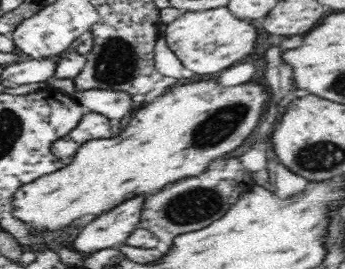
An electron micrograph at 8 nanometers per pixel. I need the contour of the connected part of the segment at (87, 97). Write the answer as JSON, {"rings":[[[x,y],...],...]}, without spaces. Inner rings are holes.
{"rings":[[[90,88],[82,91],[75,90],[71,97],[82,107],[85,106],[91,111],[99,112],[107,119],[118,119],[119,121],[125,114],[135,110],[131,95],[123,91]]]}

